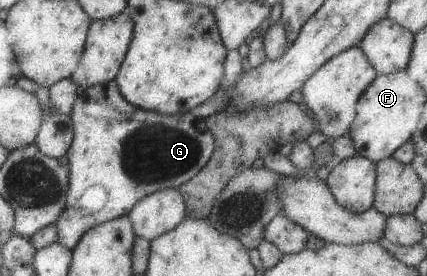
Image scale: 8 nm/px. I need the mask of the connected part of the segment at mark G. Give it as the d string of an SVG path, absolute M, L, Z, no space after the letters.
M117 83L93 85L83 88L73 106L69 118L72 123L72 141L67 151L70 170L70 189L67 189L66 207L57 221L59 243L73 250L81 238L92 228L105 221L127 216L129 209L139 199L192 179L209 162L214 149L214 140L207 126L208 120L199 119L190 112L159 114L135 108L122 97Z

